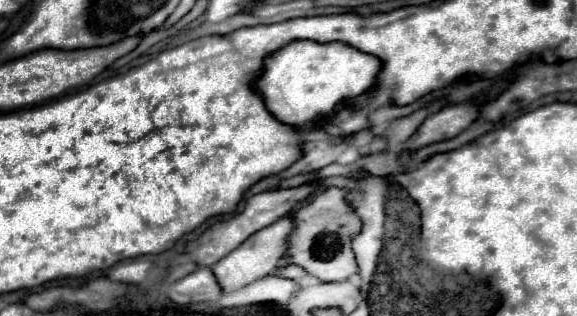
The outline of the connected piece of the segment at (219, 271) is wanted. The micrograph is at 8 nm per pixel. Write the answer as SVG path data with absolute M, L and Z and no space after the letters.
M290 214L282 216L282 220L276 220L274 224L258 230L254 236L250 236L246 242L242 242L234 252L230 252L226 258L214 264L214 274L218 278L218 284L222 290L234 292L244 288L250 282L256 282L264 276L270 276L276 272L276 264L280 258L286 256L286 232L290 232Z

